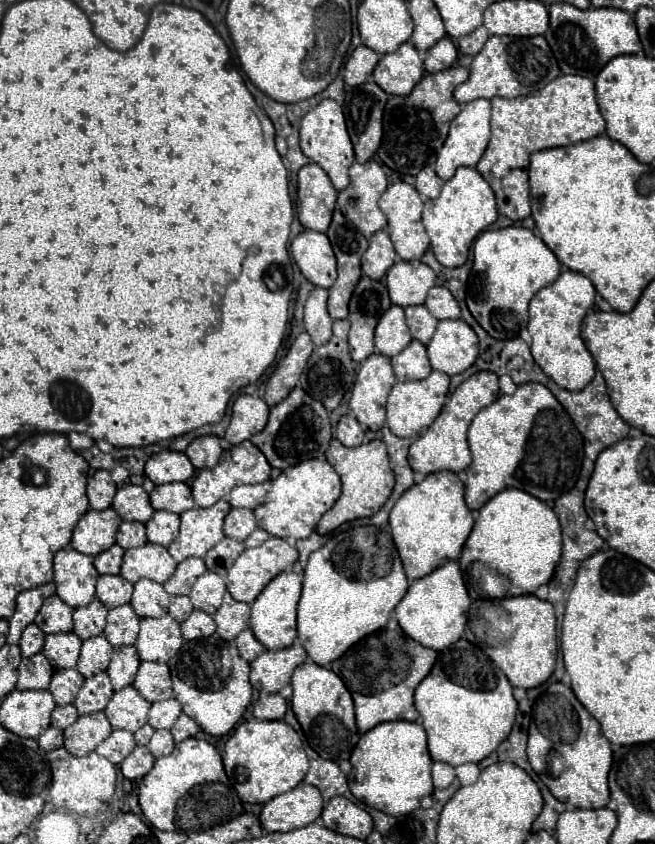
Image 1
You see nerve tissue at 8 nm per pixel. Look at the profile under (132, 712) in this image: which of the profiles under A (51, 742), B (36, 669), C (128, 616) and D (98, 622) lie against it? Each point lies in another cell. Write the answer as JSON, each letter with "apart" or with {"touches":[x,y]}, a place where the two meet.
{"A":"apart","B":"apart","C":"apart","D":"apart"}

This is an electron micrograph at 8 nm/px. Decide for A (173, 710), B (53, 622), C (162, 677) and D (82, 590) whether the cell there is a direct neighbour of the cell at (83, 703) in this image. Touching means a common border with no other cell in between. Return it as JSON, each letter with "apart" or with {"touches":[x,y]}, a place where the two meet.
{"A":"apart","B":"apart","C":"apart","D":"apart"}

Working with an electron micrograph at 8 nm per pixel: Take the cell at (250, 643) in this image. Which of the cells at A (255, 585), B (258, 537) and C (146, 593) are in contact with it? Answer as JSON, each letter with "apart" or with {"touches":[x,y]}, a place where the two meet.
{"A":"apart","B":"apart","C":"apart"}

